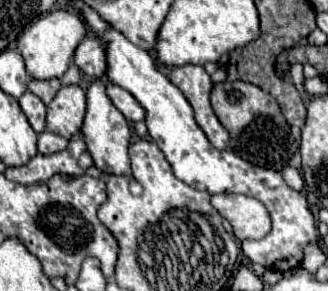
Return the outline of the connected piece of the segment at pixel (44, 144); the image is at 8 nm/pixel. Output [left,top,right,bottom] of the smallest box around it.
[38,130,68,154]

